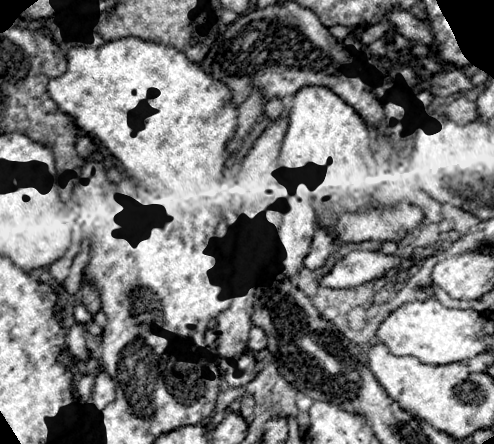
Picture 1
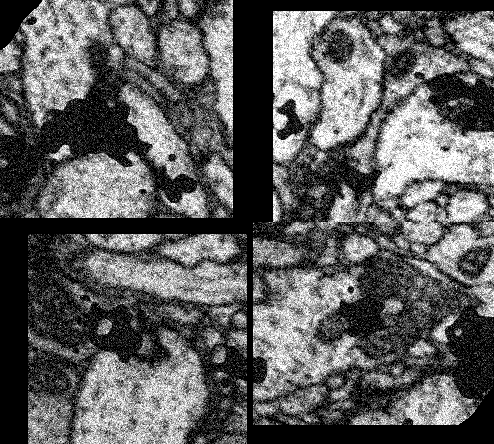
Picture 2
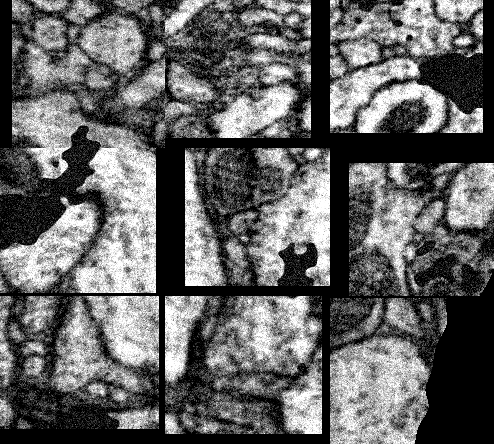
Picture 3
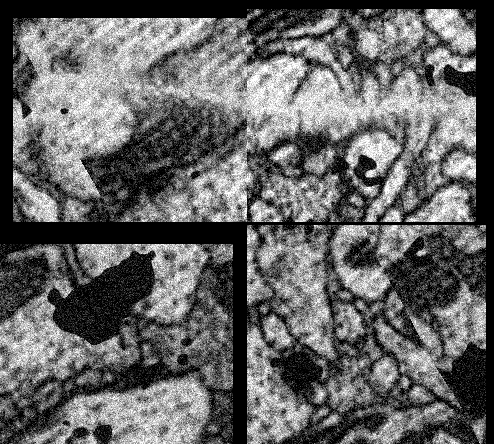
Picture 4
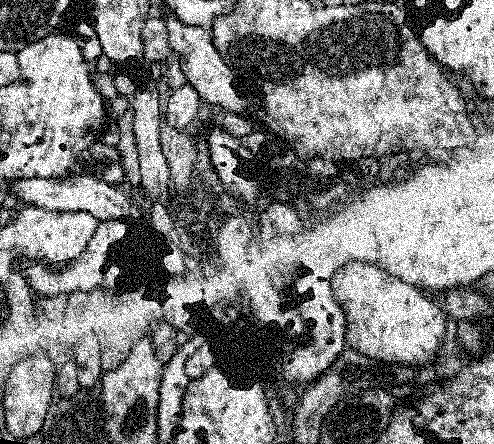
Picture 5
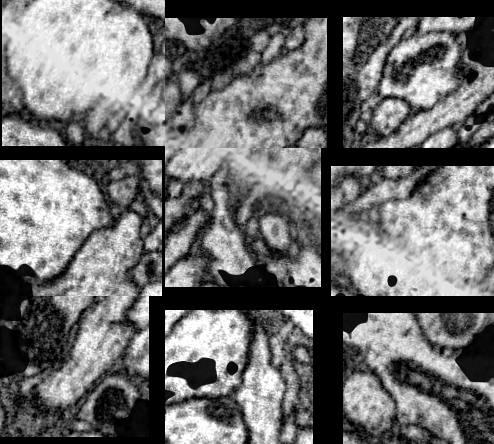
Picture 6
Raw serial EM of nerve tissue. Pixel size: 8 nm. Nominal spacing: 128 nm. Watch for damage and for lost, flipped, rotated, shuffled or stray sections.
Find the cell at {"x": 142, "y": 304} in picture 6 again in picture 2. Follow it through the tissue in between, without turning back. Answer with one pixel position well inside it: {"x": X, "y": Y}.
{"x": 220, "y": 246}

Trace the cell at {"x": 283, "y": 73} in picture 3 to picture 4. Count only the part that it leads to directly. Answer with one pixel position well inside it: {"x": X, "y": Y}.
{"x": 384, "y": 379}

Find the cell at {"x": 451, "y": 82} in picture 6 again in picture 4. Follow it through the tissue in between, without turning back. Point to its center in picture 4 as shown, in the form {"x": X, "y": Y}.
{"x": 366, "y": 264}

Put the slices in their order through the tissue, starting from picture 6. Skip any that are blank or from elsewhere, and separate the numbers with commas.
6, 2, 1, 4, 5, 3

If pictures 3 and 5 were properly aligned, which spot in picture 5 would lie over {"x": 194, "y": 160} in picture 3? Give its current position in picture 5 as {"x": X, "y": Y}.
{"x": 302, "y": 223}

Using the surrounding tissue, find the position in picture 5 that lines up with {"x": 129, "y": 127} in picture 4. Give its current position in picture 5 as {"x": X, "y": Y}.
{"x": 427, "y": 327}

